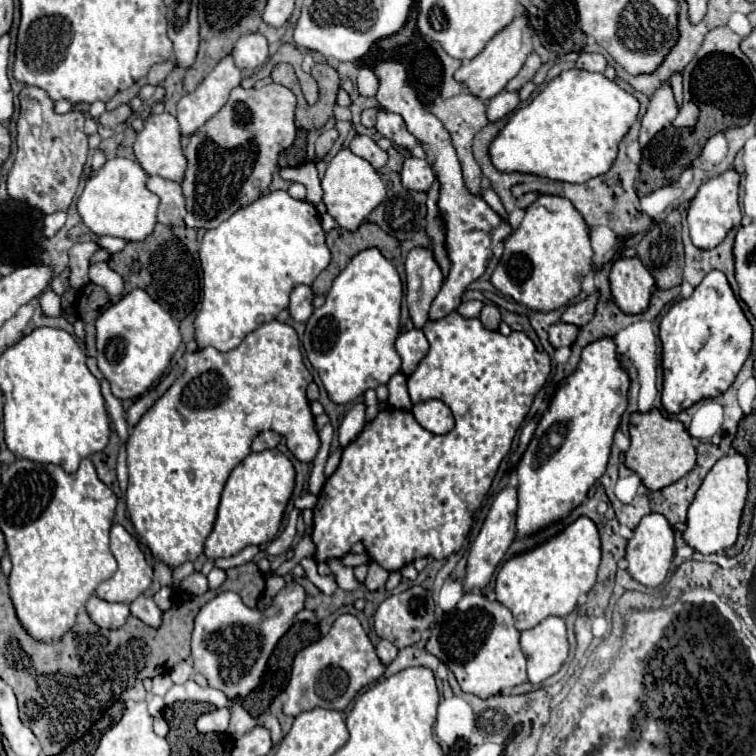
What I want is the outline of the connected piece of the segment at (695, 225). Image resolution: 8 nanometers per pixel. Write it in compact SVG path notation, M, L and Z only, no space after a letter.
M734 169L724 171L718 177L712 177L708 181L704 181L698 189L698 193L694 195L694 199L690 201L690 209L688 209L688 225L690 225L690 237L692 243L696 247L704 247L704 249L712 249L716 247L726 233L732 227L740 225L740 205L738 205L738 181L740 175Z

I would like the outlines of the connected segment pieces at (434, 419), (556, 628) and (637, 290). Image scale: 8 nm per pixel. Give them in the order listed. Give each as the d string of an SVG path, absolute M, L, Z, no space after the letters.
M436 399L416 403L412 407L412 415L426 431L436 433L436 435L444 435L454 427L452 411L442 401L436 401Z
M548 617L534 629L522 631L522 651L528 661L528 681L542 683L560 671L568 657L566 625L562 617Z
M620 257L610 269L610 289L624 313L642 313L654 291L654 277L638 257Z

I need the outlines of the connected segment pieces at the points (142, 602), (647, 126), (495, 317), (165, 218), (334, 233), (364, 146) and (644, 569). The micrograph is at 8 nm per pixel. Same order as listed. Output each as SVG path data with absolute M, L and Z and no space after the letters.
M140 595L138 599L134 599L130 603L130 613L138 619L142 619L144 623L148 623L150 627L158 627L160 619L162 619L162 611L158 609L158 605L154 603L152 597Z
M662 83L656 93L650 97L646 115L642 117L642 129L640 129L640 145L644 147L664 125L672 123L672 119L678 113L676 99L672 95L672 89L668 83Z
M484 305L478 319L480 319L482 325L484 325L486 329L490 329L490 331L498 331L498 325L500 325L500 321L502 321L500 311L498 311L498 307L494 307L494 305Z
M148 175L146 187L160 197L160 207L158 207L158 221L164 225L182 225L184 219L184 197L180 183L158 177L158 175Z
M362 223L356 231L336 227L330 233L326 233L326 243L330 247L332 261L312 283L312 291L316 295L326 295L332 287L332 281L348 265L348 261L356 253L360 253L368 247L378 247L386 259L400 257L398 241L394 237L390 237L388 233L384 233L376 223Z
M356 135L350 143L350 151L362 159L366 159L374 169L380 169L386 165L386 151L382 151L368 135Z
M650 513L642 517L640 525L634 529L634 535L632 539L628 539L628 545L626 545L628 573L632 575L632 579L636 579L646 587L658 587L668 575L672 557L674 557L674 533L666 517L660 513Z

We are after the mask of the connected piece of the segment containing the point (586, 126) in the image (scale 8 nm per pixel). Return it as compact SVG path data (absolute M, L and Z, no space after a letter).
M568 69L510 117L488 147L490 159L502 173L530 173L554 181L586 183L612 167L618 143L636 121L636 115L636 97L614 81L602 73Z

